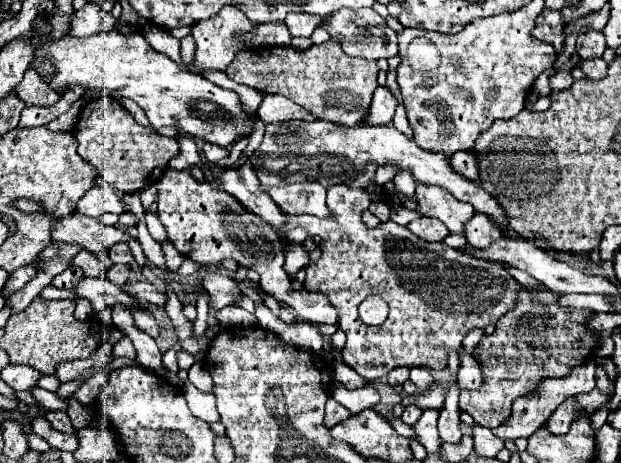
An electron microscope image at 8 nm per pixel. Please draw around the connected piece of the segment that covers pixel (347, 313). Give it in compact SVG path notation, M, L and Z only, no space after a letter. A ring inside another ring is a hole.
M331 185L327 189L327 207L333 213L329 219L321 219L315 215L289 215L283 231L291 231L295 227L307 229L309 235L321 237L321 257L307 267L305 289L323 293L329 303L339 311L339 329L345 331L347 343L341 351L343 363L355 369L363 379L373 381L387 375L393 367L429 367L429 369L445 369L447 357L451 351L459 351L463 337L475 327L495 325L499 317L509 313L519 297L521 285L509 275L501 265L471 257L459 249L447 247L443 243L427 243L419 237L413 237L407 227L401 227L393 221L381 223L377 229L365 227L361 221L363 209L371 203L367 191L351 189L347 185ZM369 295L379 295L389 305L389 317L379 327L369 327L359 319L357 307Z

